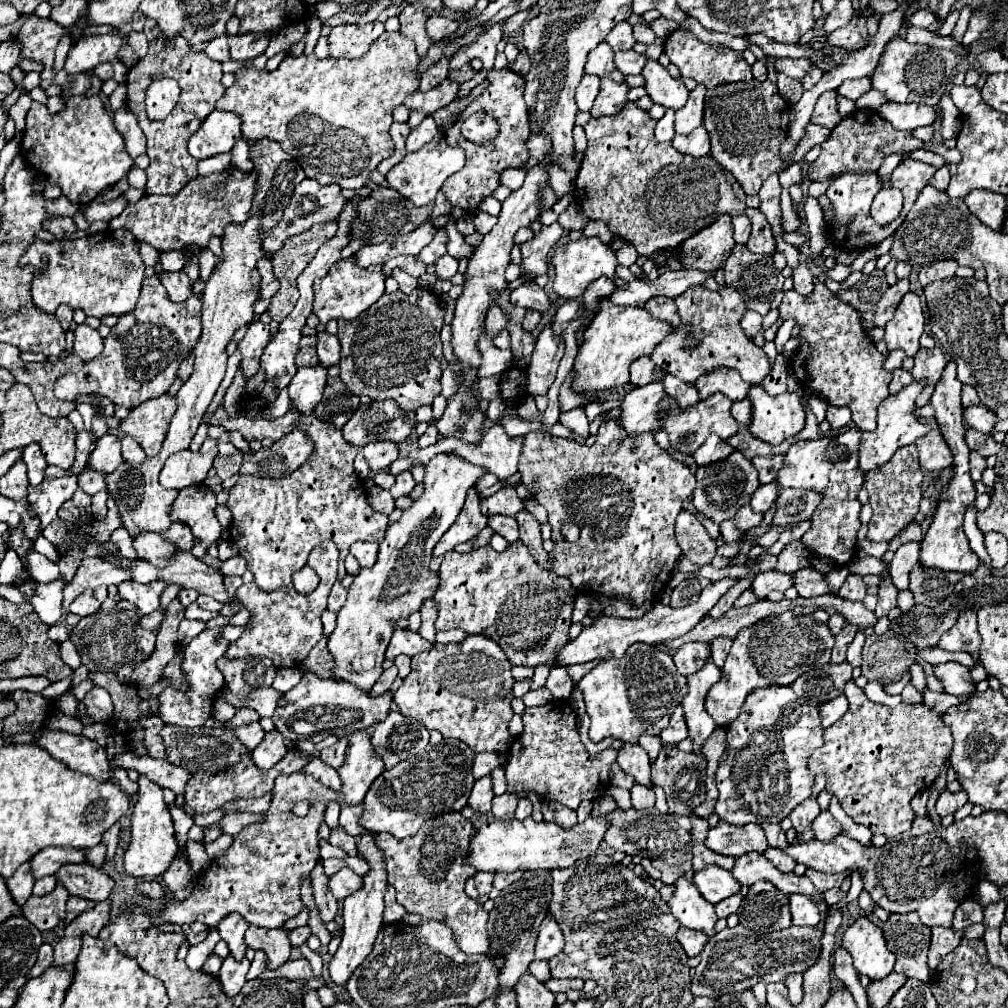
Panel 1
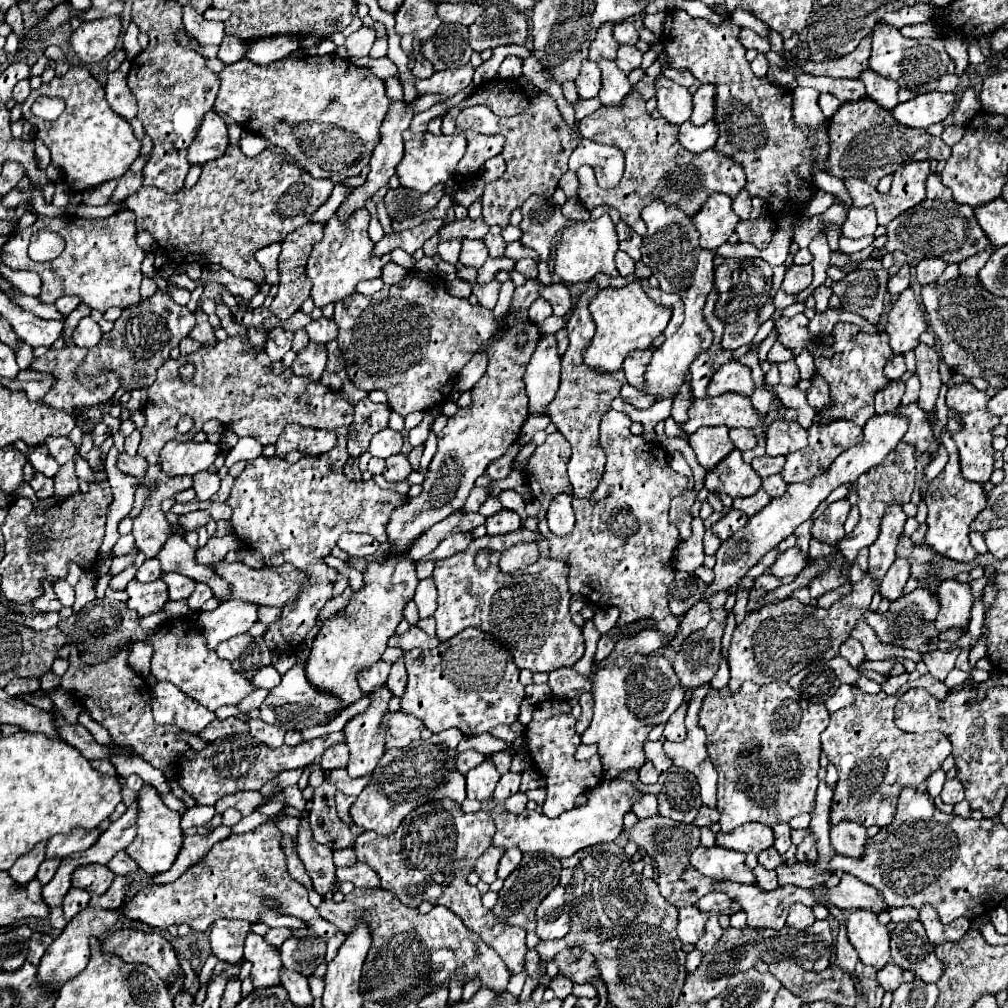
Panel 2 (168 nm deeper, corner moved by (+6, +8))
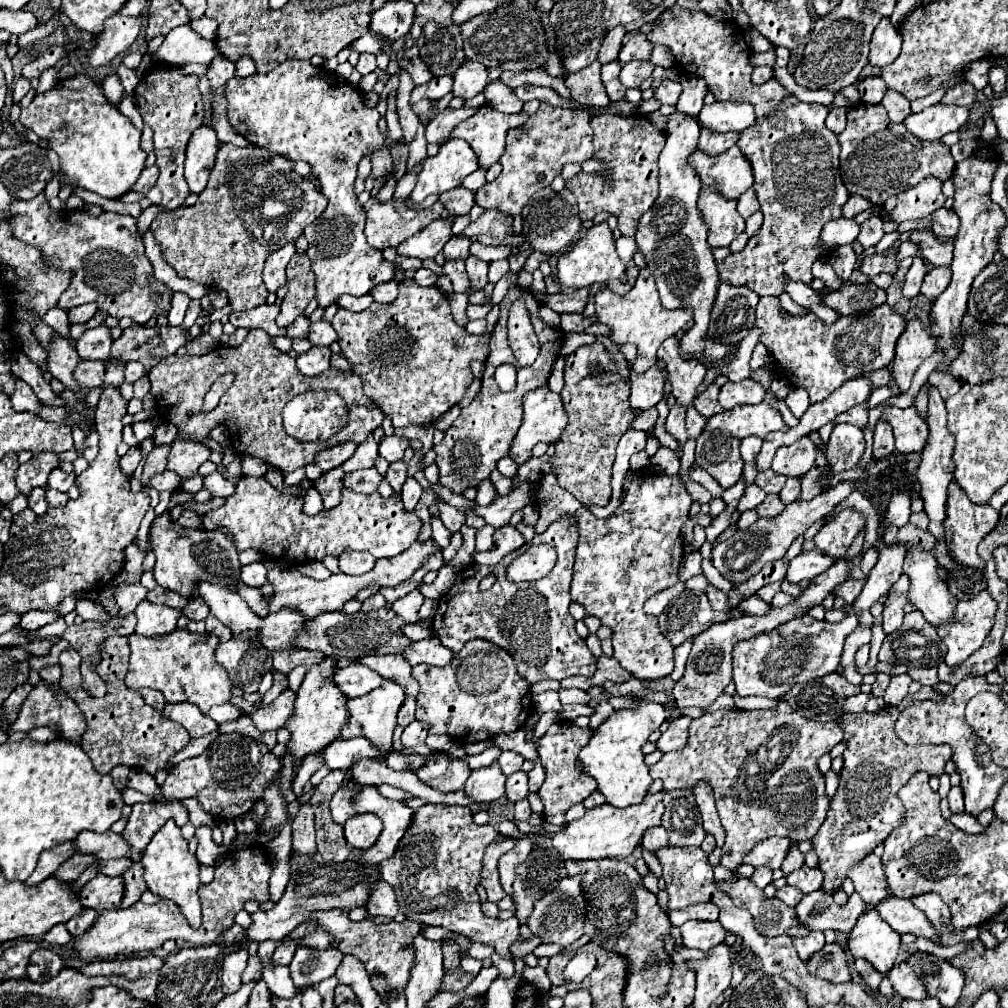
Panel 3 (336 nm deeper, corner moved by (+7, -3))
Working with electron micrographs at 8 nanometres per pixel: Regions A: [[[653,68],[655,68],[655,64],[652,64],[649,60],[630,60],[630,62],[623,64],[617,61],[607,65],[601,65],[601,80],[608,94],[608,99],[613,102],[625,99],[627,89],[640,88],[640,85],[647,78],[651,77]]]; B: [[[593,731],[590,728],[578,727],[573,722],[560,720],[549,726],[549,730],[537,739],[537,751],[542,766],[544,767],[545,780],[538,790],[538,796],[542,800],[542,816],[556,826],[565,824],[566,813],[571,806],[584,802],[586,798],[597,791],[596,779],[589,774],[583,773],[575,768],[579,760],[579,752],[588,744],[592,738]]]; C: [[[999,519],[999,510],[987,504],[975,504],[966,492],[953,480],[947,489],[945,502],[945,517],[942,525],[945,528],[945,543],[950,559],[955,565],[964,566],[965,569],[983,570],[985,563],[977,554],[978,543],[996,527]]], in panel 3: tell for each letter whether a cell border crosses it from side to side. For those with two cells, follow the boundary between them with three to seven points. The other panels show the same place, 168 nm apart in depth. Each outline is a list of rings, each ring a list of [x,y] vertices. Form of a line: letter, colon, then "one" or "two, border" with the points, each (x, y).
A: two, border (622, 64), (618, 72), (618, 79), (626, 89)
B: one
C: one

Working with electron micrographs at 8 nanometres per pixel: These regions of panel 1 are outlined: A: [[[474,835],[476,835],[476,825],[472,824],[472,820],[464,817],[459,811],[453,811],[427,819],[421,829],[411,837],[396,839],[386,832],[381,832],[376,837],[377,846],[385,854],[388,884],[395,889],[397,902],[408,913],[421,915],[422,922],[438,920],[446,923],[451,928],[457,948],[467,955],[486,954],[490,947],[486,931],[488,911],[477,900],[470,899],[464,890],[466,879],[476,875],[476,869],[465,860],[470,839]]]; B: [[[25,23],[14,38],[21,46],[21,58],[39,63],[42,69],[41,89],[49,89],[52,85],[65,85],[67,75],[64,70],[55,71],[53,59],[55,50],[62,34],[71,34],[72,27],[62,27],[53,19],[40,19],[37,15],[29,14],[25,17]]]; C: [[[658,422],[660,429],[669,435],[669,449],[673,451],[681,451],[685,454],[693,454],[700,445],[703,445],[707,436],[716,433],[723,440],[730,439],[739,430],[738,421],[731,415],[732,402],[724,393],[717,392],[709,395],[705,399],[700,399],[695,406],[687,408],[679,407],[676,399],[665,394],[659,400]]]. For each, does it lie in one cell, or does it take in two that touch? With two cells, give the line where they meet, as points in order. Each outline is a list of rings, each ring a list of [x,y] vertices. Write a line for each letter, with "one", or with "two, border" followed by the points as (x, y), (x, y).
A: one
B: one
C: one

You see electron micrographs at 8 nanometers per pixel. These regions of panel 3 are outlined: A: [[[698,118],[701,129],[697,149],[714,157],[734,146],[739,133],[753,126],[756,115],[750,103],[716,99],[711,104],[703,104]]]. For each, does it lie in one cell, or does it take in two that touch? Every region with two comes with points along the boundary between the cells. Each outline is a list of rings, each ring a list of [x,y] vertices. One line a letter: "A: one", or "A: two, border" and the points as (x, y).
A: two, border (701, 127), (703, 126), (716, 133), (729, 130), (738, 133)

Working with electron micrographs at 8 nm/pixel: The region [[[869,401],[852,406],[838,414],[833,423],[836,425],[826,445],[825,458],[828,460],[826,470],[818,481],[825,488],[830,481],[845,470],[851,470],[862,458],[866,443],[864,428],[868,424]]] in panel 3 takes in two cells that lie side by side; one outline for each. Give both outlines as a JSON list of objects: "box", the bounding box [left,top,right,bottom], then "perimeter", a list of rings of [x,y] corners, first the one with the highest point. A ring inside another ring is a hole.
[{"box":[834,401,869,430],"perimeter":[[[869,401],[861,402],[857,406],[852,406],[842,414],[838,414],[834,419],[834,424],[848,423],[864,430],[868,424]]]},{"box":[818,423,866,488],"perimeter":[[[848,423],[835,425],[828,443],[825,444],[825,458],[828,460],[826,470],[818,478],[819,485],[823,488],[840,472],[854,468],[866,448],[862,429]]]}]

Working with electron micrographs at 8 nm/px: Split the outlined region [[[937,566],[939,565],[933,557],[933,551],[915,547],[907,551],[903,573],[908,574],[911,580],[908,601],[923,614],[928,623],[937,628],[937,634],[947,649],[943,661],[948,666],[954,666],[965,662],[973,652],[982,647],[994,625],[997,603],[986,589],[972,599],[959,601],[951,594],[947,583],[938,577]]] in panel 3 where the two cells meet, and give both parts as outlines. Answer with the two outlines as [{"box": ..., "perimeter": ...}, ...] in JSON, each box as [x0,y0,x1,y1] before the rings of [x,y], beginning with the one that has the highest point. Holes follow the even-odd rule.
[{"box":[903,547,959,629],"perimeter":[[[915,547],[911,551],[907,551],[903,563],[903,573],[908,574],[911,580],[908,601],[923,614],[928,623],[941,629],[955,625],[955,611],[959,600],[951,594],[947,583],[938,577],[937,566],[939,565],[936,558],[933,557],[933,551],[925,551]]]},{"box":[937,589,997,666],"perimeter":[[[984,589],[972,599],[958,601],[956,623],[937,629],[946,646],[944,663],[948,666],[961,664],[979,650],[994,625],[997,603]]]}]

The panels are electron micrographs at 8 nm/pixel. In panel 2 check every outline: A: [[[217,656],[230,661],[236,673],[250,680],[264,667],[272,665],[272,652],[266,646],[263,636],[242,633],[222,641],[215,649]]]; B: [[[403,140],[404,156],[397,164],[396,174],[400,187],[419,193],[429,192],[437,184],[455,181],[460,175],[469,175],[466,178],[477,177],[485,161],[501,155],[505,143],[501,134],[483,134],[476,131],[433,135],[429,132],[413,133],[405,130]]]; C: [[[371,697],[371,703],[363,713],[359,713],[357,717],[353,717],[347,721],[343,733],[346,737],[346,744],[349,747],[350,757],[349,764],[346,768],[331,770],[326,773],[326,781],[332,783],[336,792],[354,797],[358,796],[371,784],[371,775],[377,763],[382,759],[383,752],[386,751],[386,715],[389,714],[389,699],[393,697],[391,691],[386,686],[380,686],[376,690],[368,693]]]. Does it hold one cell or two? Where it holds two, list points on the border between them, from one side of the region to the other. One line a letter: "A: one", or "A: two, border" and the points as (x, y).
A: one
B: two, border (464, 133), (466, 146), (464, 154), (456, 167), (455, 173), (457, 176)
C: two, border (346, 768), (346, 772), (354, 777), (365, 774), (370, 775)

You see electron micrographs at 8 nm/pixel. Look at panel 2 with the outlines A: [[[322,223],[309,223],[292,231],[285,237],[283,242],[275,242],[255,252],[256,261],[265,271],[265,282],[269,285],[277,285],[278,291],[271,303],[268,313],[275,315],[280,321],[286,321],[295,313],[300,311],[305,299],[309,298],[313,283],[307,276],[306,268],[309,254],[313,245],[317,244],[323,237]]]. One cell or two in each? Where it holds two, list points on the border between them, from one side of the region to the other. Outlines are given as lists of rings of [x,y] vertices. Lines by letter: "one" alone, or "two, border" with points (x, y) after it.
A: two, border (282, 242), (277, 260), (278, 284)

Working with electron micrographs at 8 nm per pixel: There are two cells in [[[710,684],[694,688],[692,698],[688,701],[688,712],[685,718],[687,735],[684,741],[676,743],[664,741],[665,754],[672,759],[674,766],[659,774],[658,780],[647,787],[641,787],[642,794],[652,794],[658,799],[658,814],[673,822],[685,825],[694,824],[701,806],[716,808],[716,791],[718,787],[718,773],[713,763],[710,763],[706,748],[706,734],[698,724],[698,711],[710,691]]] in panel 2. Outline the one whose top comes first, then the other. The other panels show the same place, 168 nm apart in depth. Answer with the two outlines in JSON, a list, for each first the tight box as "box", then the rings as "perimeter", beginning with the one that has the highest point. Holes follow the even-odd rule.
[{"box":[660,684,718,808],"perimeter":[[[705,684],[701,687],[694,688],[692,691],[692,698],[688,701],[688,712],[685,718],[685,726],[687,729],[685,740],[679,743],[665,740],[660,743],[660,745],[664,747],[665,754],[672,759],[674,766],[685,768],[685,771],[693,774],[693,776],[697,778],[702,806],[707,808],[716,808],[718,773],[713,763],[710,763],[709,756],[707,754],[705,731],[698,724],[698,711],[700,711],[705,697],[708,696],[710,688],[710,684]]]},{"box":[641,766,702,824],"perimeter":[[[679,766],[659,774],[654,784],[641,787],[641,791],[642,794],[655,795],[658,814],[676,823],[694,824],[702,806],[697,778]]]}]

